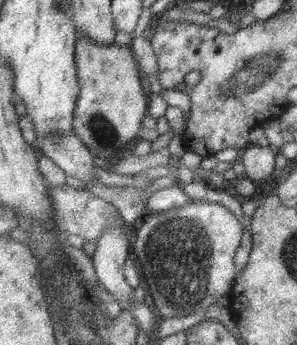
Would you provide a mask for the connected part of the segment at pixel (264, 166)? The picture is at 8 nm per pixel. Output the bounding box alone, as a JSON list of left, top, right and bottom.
[238,144,275,181]

